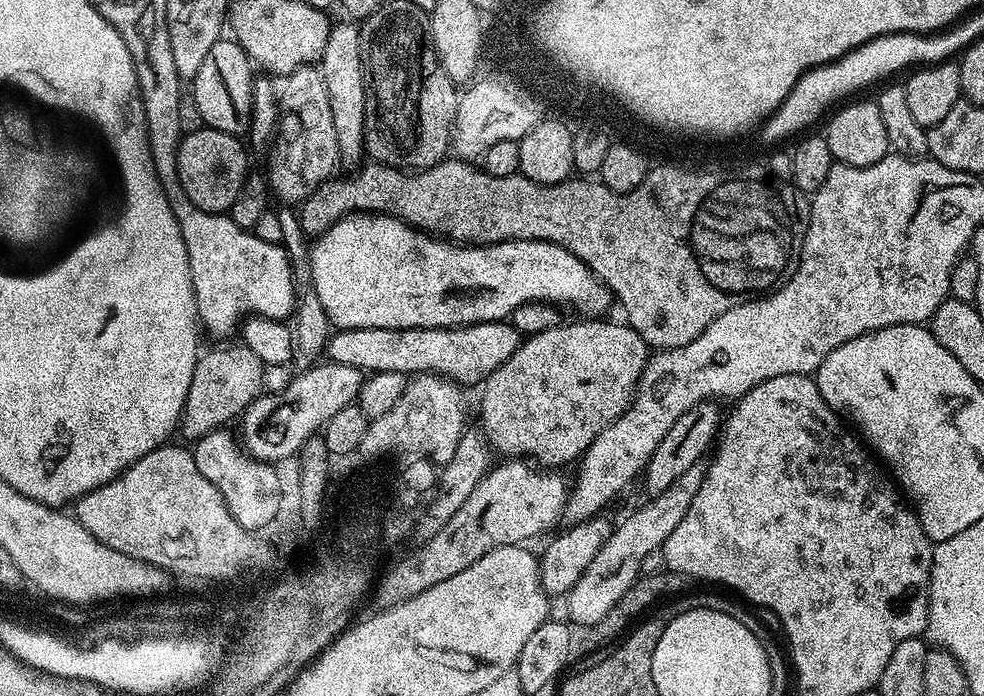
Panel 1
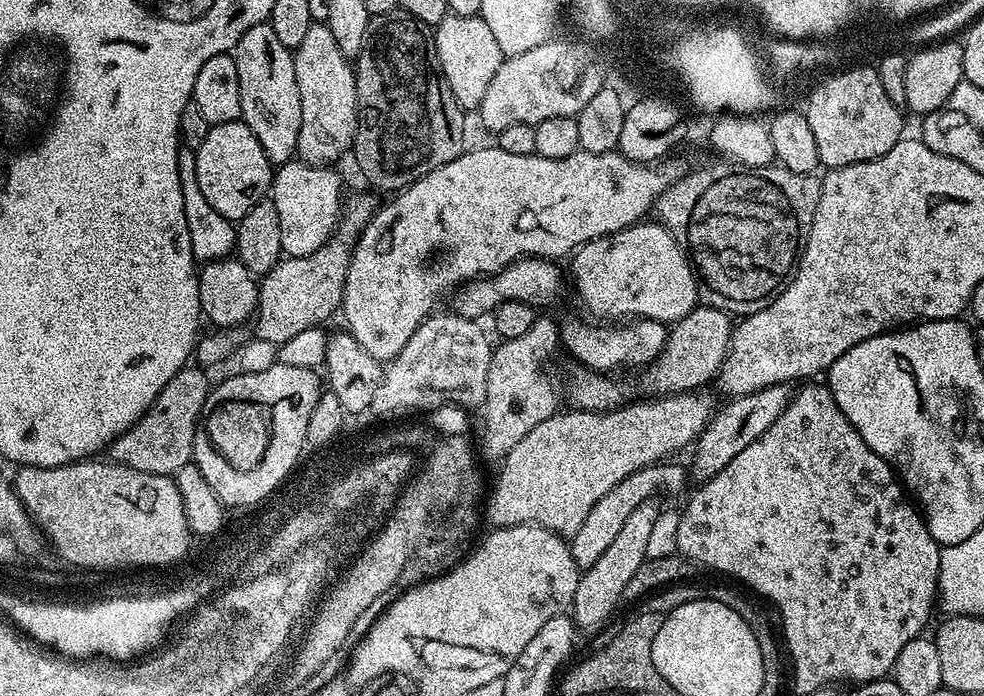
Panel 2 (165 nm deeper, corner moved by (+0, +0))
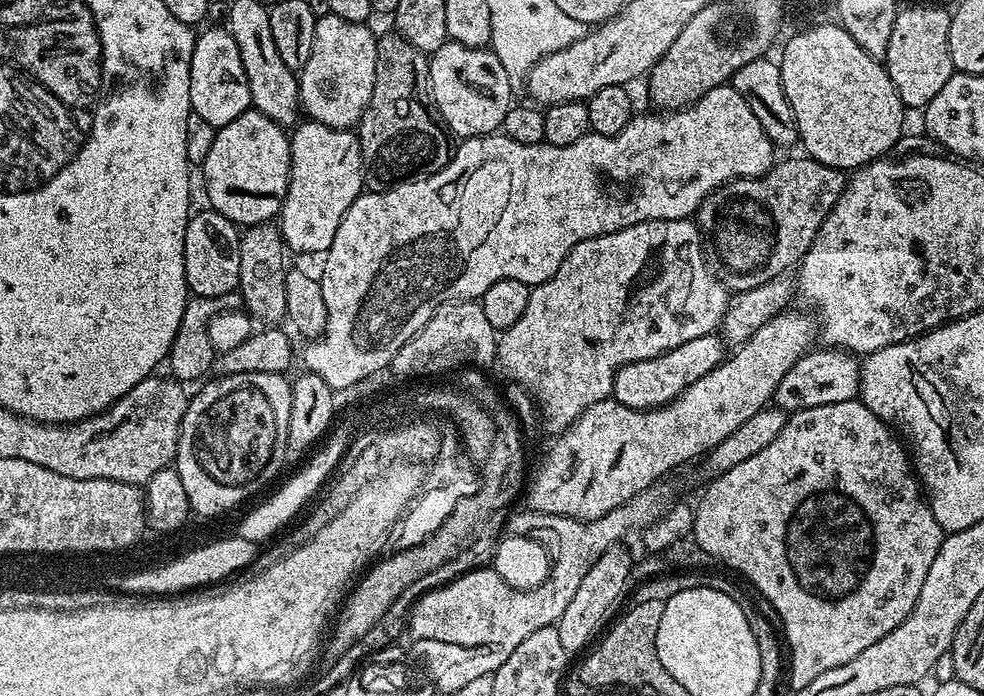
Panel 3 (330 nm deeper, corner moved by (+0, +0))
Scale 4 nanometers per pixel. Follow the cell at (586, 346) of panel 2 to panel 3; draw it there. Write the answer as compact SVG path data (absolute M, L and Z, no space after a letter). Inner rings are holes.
M719 335L690 338L690 342L682 342L682 346L674 346L674 350L655 356L652 360L639 360L622 365L614 378L611 399L631 408L661 407L682 394L686 386L698 382L702 374L710 374L710 370L717 368L724 359L726 345Z

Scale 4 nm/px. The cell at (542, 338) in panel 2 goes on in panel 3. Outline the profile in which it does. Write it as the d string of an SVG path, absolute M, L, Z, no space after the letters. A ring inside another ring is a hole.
M691 219L686 220L647 220L638 222L634 226L626 226L617 232L595 236L589 240L578 242L574 250L558 266L556 273L546 282L535 285L530 294L530 302L526 302L526 310L514 326L499 333L496 341L496 358L499 367L504 367L504 372L512 380L525 384L536 395L540 403L540 412L544 415L544 428L551 434L565 432L594 402L602 402L612 395L614 378L622 365L639 360L652 360L664 352L674 350L674 346L682 346L682 342L690 342L690 338L702 338L713 335L719 329L722 318L728 309L730 299L729 289L723 279L716 276L708 269L708 260L704 257L704 248L700 245L702 233Z

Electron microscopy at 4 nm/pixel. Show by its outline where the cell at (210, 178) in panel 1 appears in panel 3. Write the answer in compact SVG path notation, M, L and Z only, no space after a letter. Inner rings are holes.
M255 110L238 114L234 122L217 128L214 146L202 166L210 208L237 226L275 221L290 182L291 145L284 126Z

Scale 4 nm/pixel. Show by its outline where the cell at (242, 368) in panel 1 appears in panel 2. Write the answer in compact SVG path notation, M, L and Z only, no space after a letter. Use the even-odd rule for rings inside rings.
M186 366L154 398L151 406L142 414L134 426L130 426L106 449L111 463L125 464L134 470L142 470L159 476L175 477L182 466L189 464L194 446L196 426L200 422L200 411L210 391L209 373L199 366Z

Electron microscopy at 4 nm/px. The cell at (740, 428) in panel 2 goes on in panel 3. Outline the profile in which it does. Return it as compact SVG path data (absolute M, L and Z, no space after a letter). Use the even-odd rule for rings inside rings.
M831 346L818 348L805 352L794 366L790 366L790 370L786 370L786 378L782 378L776 387L775 407L791 414L810 406L830 406L830 402L846 402L859 397L861 361L847 350Z

